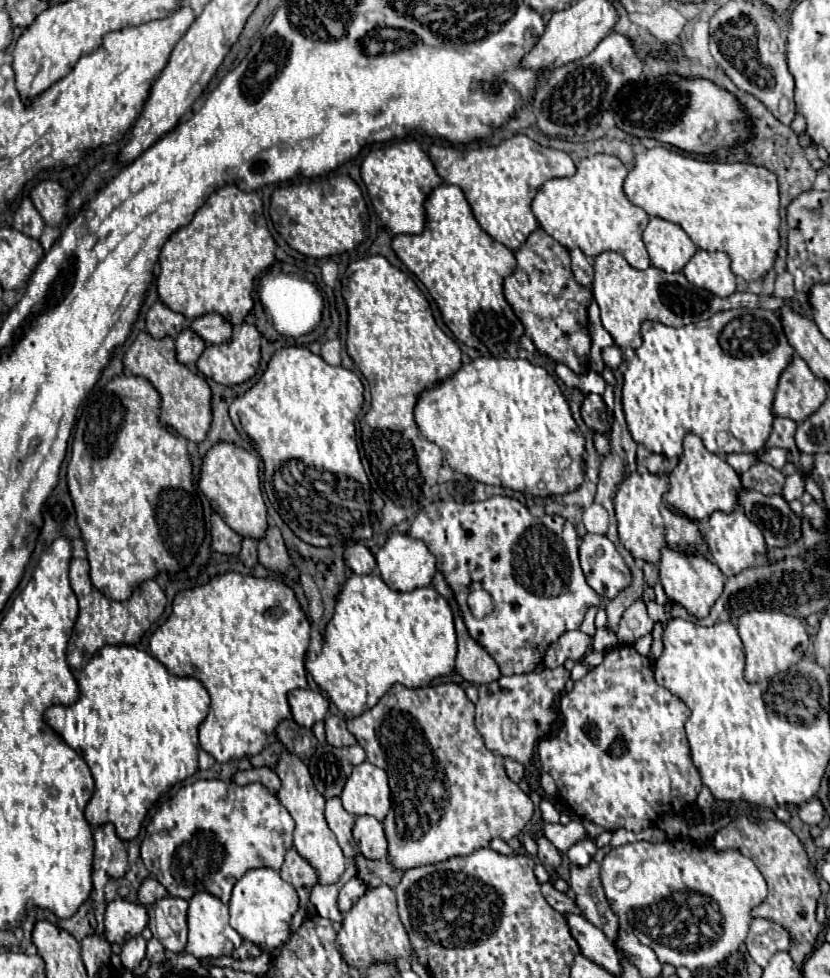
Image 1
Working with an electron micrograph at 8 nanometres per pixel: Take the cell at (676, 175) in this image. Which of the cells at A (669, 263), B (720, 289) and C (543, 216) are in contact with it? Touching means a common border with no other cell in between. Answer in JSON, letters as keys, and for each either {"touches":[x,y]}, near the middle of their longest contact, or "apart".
{"A":{"touches":[679,226]},"B":{"touches":[729,258]},"C":{"touches":[629,199]}}

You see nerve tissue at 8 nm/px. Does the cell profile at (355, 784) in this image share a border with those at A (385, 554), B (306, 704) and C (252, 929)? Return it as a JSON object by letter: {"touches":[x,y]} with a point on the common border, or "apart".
{"A":"apart","B":"apart","C":"apart"}

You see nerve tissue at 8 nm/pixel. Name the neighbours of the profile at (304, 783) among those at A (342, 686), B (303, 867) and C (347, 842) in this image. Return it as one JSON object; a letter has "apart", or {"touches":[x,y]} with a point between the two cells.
{"A":"apart","B":{"touches":[308,861]},"C":{"touches":[333,833]}}

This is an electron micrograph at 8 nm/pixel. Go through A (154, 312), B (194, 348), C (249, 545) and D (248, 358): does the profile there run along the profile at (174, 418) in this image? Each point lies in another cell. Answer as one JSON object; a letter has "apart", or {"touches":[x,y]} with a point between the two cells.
{"A":{"touches":[161,337]},"B":{"touches":[177,359]},"C":"apart","D":{"touches":[200,373]}}

